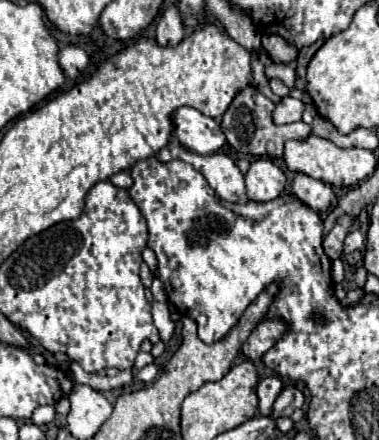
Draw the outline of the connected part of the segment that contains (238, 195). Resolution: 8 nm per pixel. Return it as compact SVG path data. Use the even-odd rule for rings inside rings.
M172 140L164 150L158 152L158 160L166 162L166 150L172 158L180 158L180 160L192 164L206 178L206 182L216 190L216 194L222 200L234 202L234 204L248 202L246 188L244 188L244 176L230 156L226 156L226 154L202 156L202 154L182 148L180 144L176 144L176 140Z

